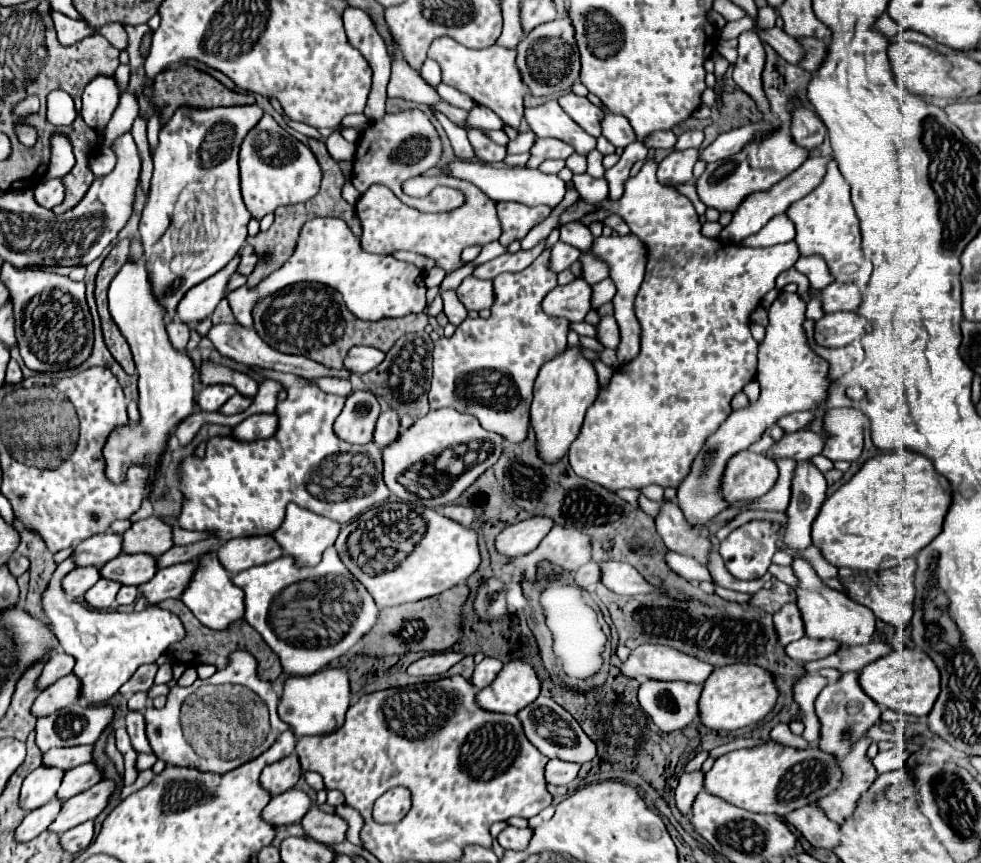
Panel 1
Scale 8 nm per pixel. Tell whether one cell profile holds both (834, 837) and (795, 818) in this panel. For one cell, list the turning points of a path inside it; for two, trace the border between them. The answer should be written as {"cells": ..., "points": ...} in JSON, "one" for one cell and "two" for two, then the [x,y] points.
{"cells":"one","points":[[812,828]]}

